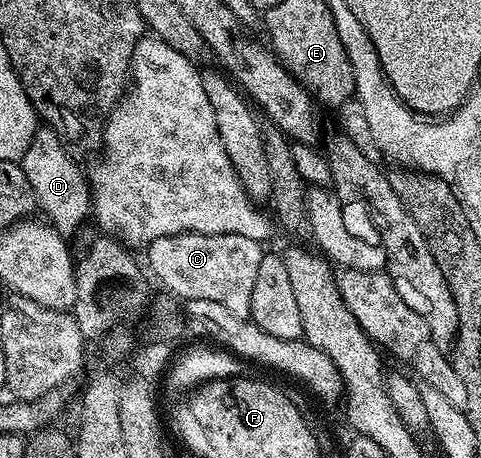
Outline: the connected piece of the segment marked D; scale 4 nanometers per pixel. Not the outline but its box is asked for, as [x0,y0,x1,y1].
[20,126,92,238]

